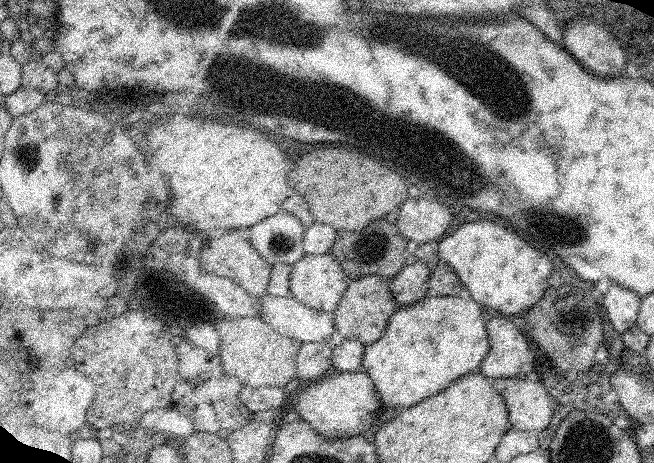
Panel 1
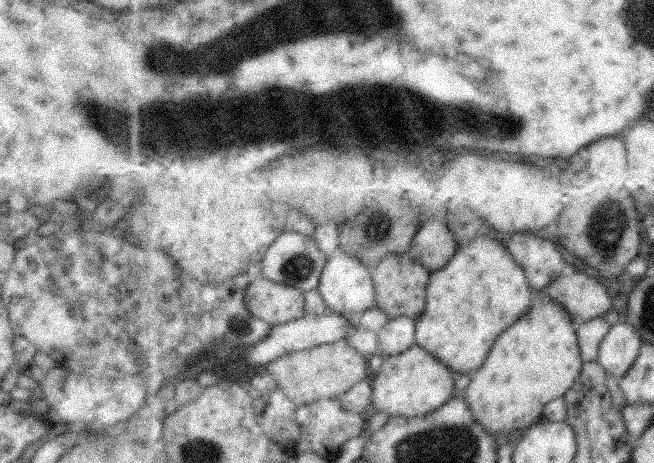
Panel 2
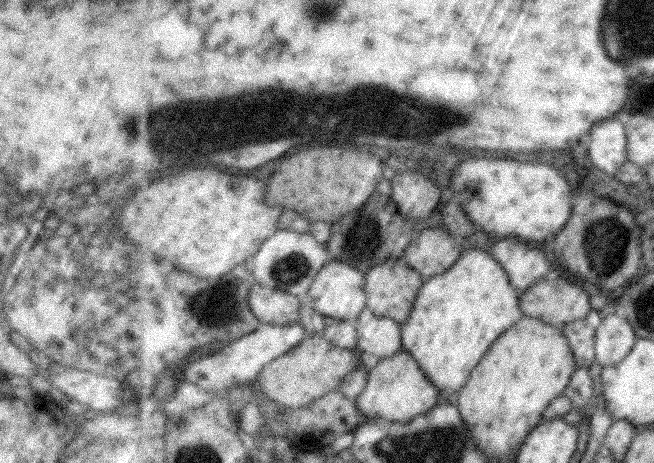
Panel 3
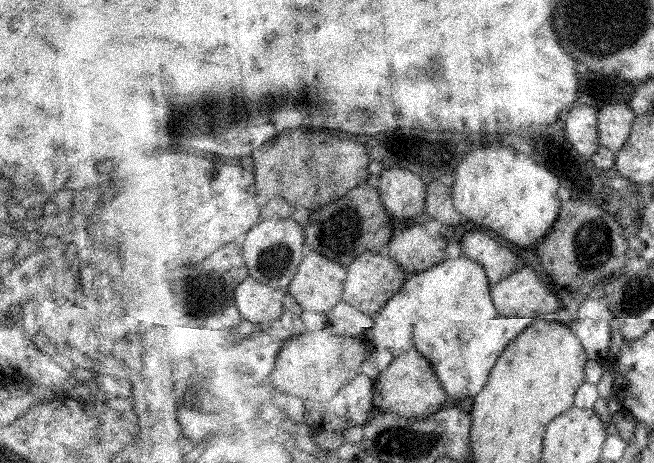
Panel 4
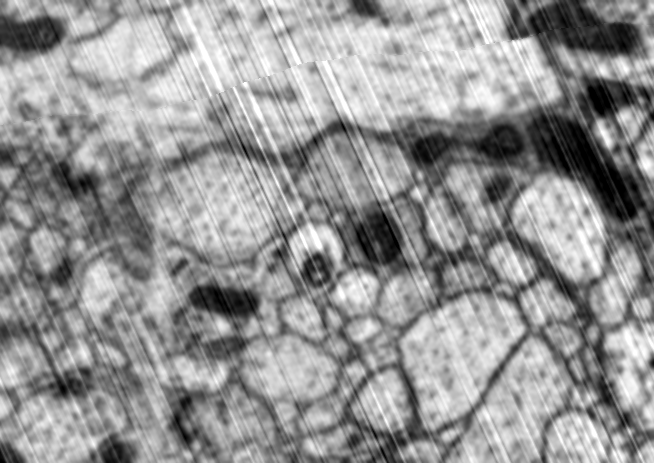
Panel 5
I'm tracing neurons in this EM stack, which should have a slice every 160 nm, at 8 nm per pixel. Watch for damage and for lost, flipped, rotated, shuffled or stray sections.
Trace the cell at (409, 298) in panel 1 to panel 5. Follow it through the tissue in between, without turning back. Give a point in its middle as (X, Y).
(458, 275)

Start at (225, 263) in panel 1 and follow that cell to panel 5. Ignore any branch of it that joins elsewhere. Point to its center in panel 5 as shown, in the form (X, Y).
(304, 315)

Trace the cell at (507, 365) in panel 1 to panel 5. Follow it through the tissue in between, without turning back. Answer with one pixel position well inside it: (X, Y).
(513, 264)

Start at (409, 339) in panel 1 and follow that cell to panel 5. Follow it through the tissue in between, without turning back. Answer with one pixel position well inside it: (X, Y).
(451, 355)

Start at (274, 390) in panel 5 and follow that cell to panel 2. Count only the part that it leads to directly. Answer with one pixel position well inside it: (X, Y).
(329, 371)

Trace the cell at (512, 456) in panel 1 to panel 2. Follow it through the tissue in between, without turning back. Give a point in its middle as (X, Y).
(593, 334)

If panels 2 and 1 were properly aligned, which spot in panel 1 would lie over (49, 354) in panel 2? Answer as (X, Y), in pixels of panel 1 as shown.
(16, 211)

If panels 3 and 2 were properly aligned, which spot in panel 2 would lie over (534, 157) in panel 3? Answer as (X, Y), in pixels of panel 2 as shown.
(526, 158)

